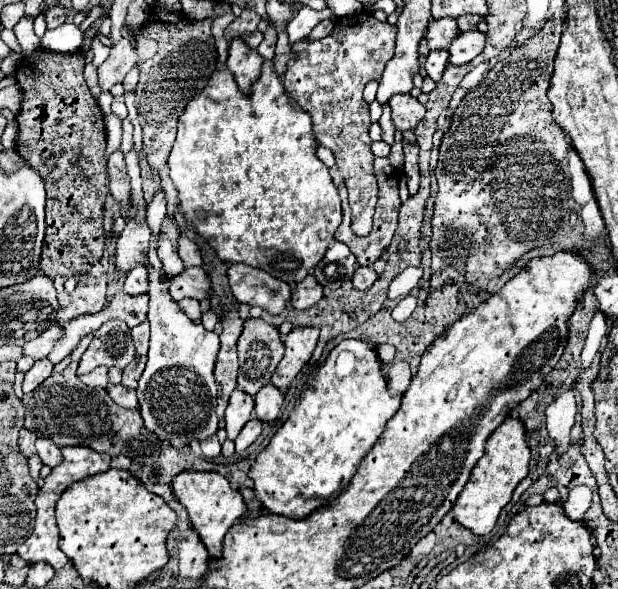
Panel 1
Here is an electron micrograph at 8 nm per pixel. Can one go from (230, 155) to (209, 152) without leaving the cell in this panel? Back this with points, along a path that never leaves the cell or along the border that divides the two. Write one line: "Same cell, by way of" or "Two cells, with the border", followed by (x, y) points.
Same cell, by way of (217, 154)

